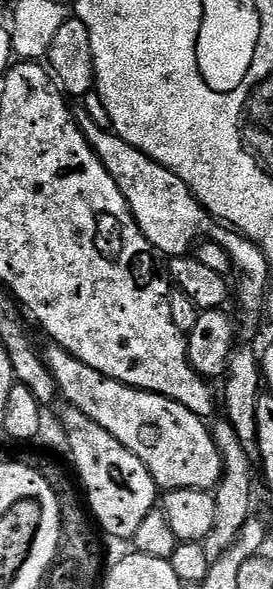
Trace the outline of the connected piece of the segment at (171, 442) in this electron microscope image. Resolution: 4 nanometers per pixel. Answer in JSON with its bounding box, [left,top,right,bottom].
[43,344,221,492]

